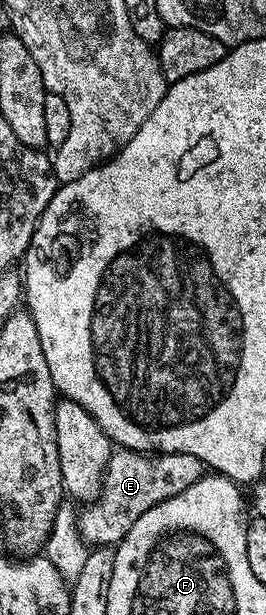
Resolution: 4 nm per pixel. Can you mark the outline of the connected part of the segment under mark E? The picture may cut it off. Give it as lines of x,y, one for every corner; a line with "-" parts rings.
115,448
103,482
101,515
81,526
80,533
94,547
106,547
124,540
132,523
152,507
180,495
204,476
204,466
196,455
187,453
137,453
134,449

